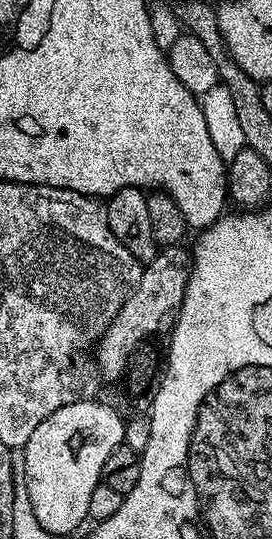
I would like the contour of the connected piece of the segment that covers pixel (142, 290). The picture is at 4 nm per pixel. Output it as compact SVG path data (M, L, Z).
M184 247L162 248L150 264L144 265L141 280L133 288L132 294L123 302L117 317L107 326L107 330L95 345L95 363L100 379L120 381L125 375L125 366L133 357L136 348L146 343L149 336L160 332L168 333L177 323L177 314L183 306L183 298L189 281L191 256Z

